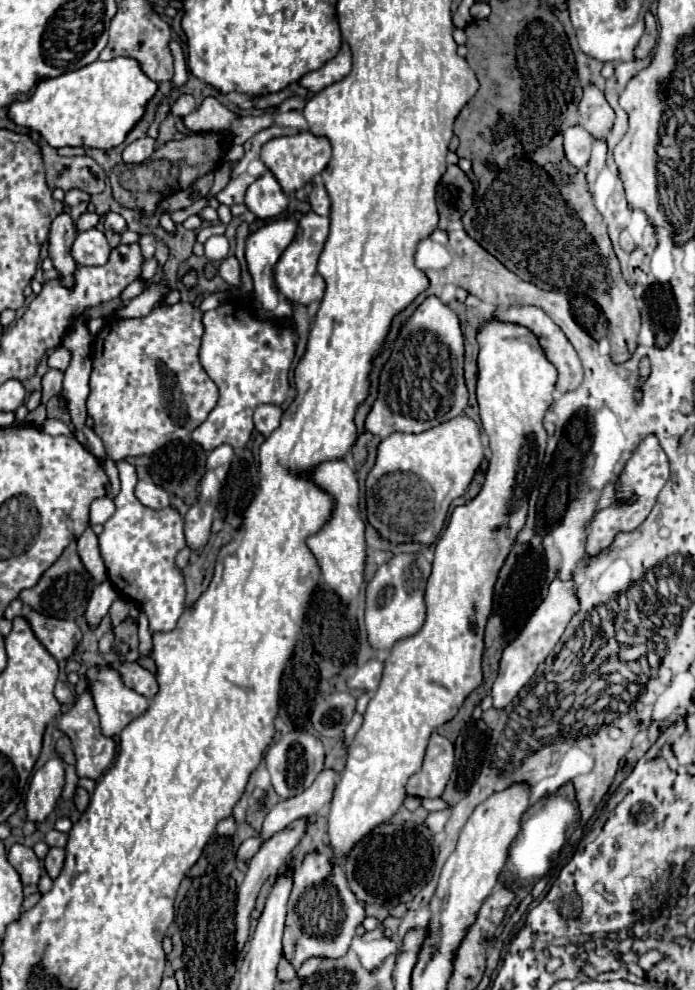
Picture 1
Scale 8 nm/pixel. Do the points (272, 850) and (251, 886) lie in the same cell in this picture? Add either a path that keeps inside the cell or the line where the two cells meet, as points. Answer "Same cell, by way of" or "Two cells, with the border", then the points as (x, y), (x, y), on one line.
Same cell, by way of (261, 867)

